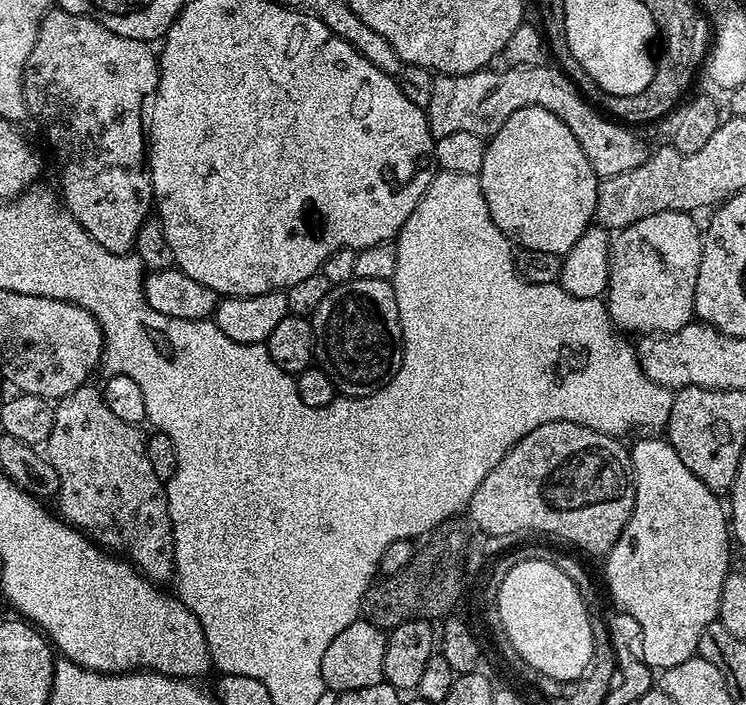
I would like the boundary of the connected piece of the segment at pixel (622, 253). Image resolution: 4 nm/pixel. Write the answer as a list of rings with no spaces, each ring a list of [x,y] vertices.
[[[686,212],[650,214],[650,218],[642,218],[641,221],[626,226],[611,237],[606,305],[608,319],[617,329],[625,333],[663,334],[693,323],[696,311],[694,290],[698,282],[702,243],[702,228],[701,225],[700,228],[696,225],[696,218],[695,215]]]

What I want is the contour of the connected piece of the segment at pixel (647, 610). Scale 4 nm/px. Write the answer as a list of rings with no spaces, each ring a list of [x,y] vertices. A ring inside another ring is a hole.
[[[648,434],[645,440],[640,440],[636,445],[631,445],[630,455],[632,458],[632,477],[636,483],[636,497],[634,498],[634,510],[630,514],[630,518],[626,522],[626,526],[622,530],[622,534],[618,538],[618,542],[614,542],[612,549],[606,553],[608,565],[605,566],[604,572],[608,575],[608,592],[612,595],[612,600],[625,612],[628,616],[636,619],[636,624],[640,627],[640,636],[638,632],[638,651],[644,660],[651,666],[653,670],[663,670],[670,666],[678,666],[678,662],[686,662],[686,658],[697,655],[696,647],[698,646],[698,638],[702,638],[702,630],[706,630],[706,626],[717,623],[720,614],[720,599],[722,598],[722,582],[726,582],[730,571],[728,565],[728,544],[730,548],[730,520],[726,515],[726,508],[720,505],[721,497],[710,491],[705,484],[698,478],[694,478],[694,474],[690,474],[690,470],[686,470],[686,466],[682,462],[682,458],[678,458],[678,454],[674,450],[674,446],[668,443],[667,439],[660,438],[655,440],[655,435]]]

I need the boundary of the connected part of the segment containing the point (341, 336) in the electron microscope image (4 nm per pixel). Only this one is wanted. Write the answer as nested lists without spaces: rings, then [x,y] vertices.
[[[349,278],[345,284],[337,283],[318,302],[312,311],[312,354],[315,367],[320,368],[330,378],[337,393],[346,396],[369,396],[374,394],[390,378],[394,378],[400,369],[400,356],[404,353],[404,345],[400,343],[400,319],[398,318],[398,302],[394,298],[394,290],[387,280],[360,280]]]

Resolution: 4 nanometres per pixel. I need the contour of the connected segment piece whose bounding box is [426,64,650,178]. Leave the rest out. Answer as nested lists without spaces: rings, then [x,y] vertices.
[[[539,64],[533,68],[504,66],[501,72],[495,72],[494,69],[495,67],[489,66],[465,76],[440,74],[433,79],[430,102],[426,109],[433,137],[458,134],[466,130],[466,134],[491,138],[502,126],[502,122],[506,122],[506,118],[514,114],[514,110],[538,106],[550,110],[550,114],[562,118],[562,122],[570,126],[570,134],[578,138],[578,146],[582,146],[597,177],[623,174],[642,166],[642,162],[648,160],[650,148],[644,145],[643,138],[636,133],[639,131],[597,111],[585,99],[583,92],[579,91],[571,76],[567,76],[560,68]]]

